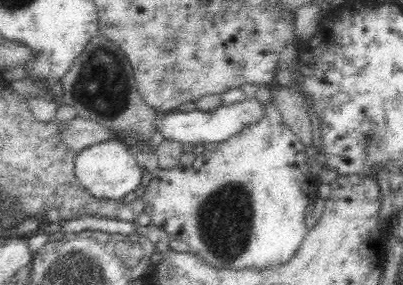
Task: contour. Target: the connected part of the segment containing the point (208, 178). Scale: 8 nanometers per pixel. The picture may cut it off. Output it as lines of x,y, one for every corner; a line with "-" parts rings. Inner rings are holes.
271,99
266,105
264,117
258,123
252,123
252,125
248,125
248,127
226,139
226,141
221,141
204,149
201,154
197,154
195,160
189,166
184,167
179,164
172,167
172,169
158,170
158,173
152,177
152,180
145,187
145,193
141,197
145,205
145,212
150,216
152,225
163,229
174,239
180,239
180,241
188,243
189,251
208,265
222,269
250,269
250,267
264,269
264,267
286,263
296,255
300,243
304,241
304,237
308,233
309,227
305,224
305,213
311,199
316,196
316,187
318,186
311,175
310,164
306,161
304,146
293,130
288,128
283,116

